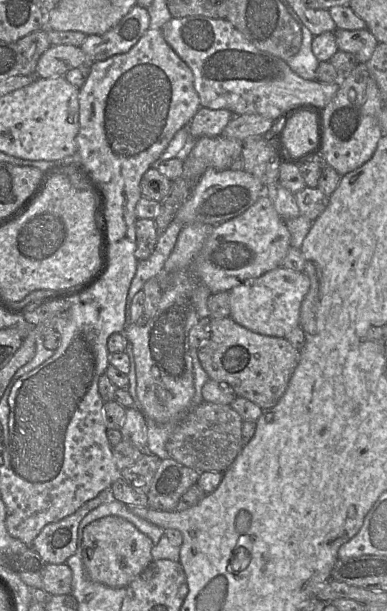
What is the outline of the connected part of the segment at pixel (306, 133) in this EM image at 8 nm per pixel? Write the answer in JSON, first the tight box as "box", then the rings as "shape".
{"box":[280,111,319,159],"shape":[[[307,111],[287,117],[280,135],[284,146],[296,159],[305,157],[318,147],[319,128],[315,116]]]}

